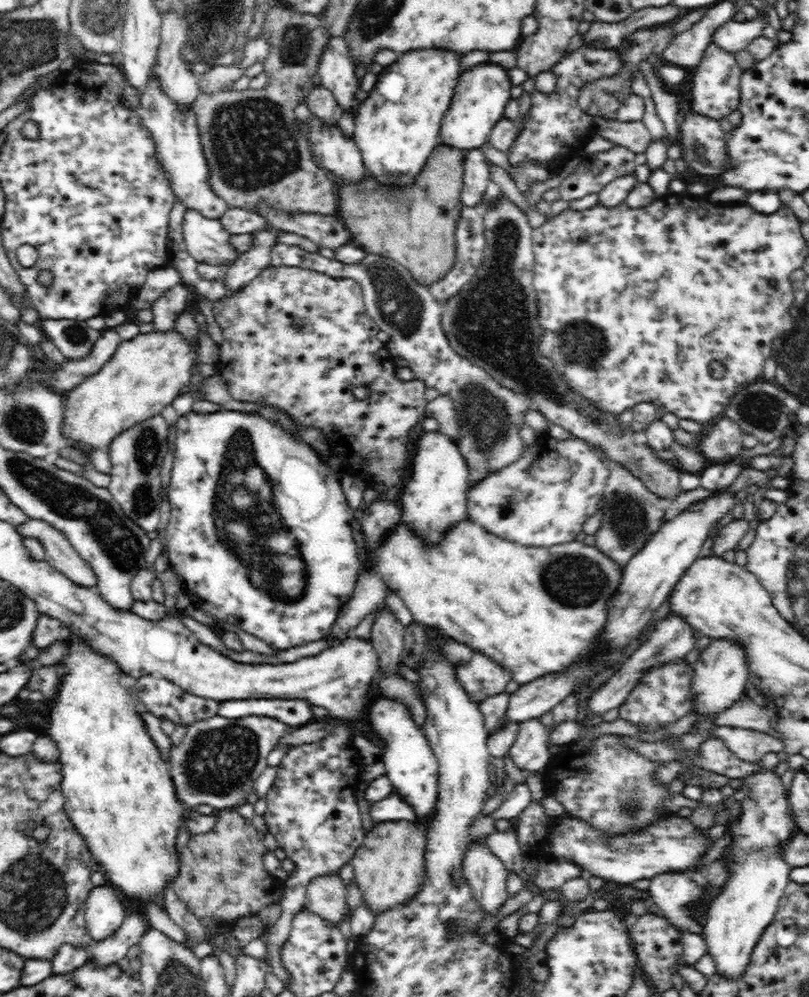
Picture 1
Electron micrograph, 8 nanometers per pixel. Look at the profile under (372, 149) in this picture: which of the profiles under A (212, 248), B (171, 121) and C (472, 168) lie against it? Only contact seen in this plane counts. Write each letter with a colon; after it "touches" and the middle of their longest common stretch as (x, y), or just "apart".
A: apart
B: apart
C: apart

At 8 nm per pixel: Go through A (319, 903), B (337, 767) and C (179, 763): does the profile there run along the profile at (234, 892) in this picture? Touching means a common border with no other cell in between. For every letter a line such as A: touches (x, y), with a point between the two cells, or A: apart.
A: apart
B: touches (282, 889)
C: touches (225, 808)

